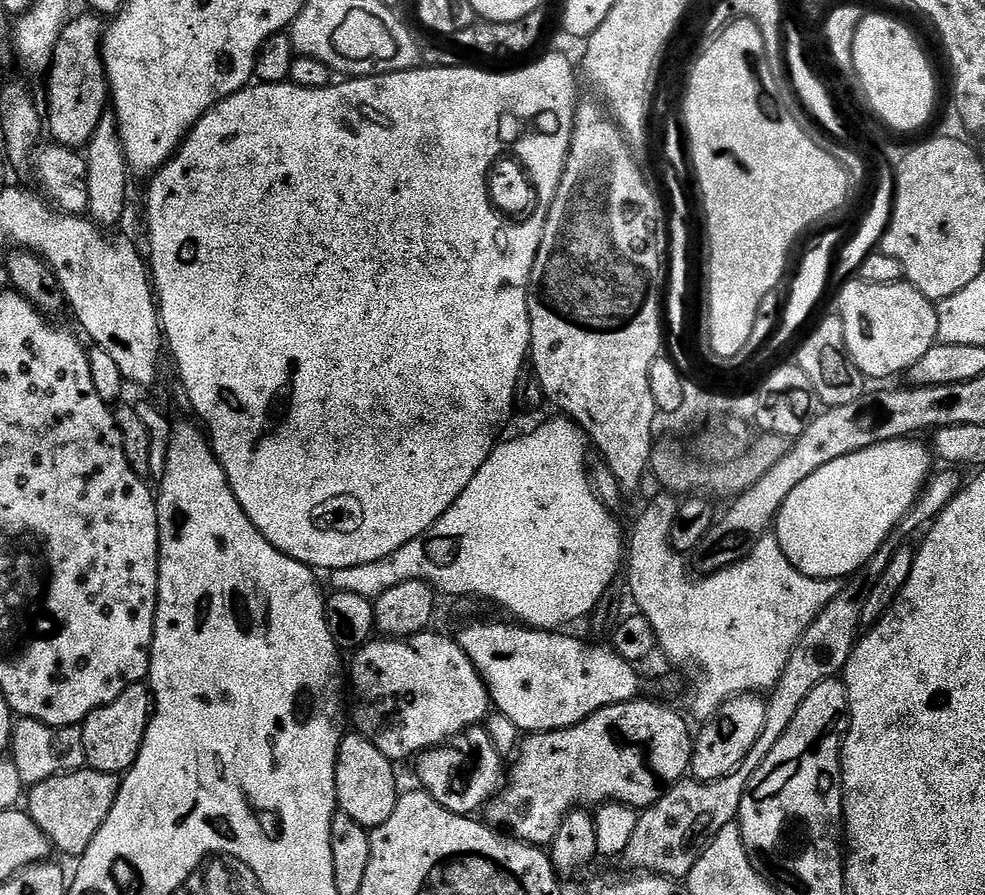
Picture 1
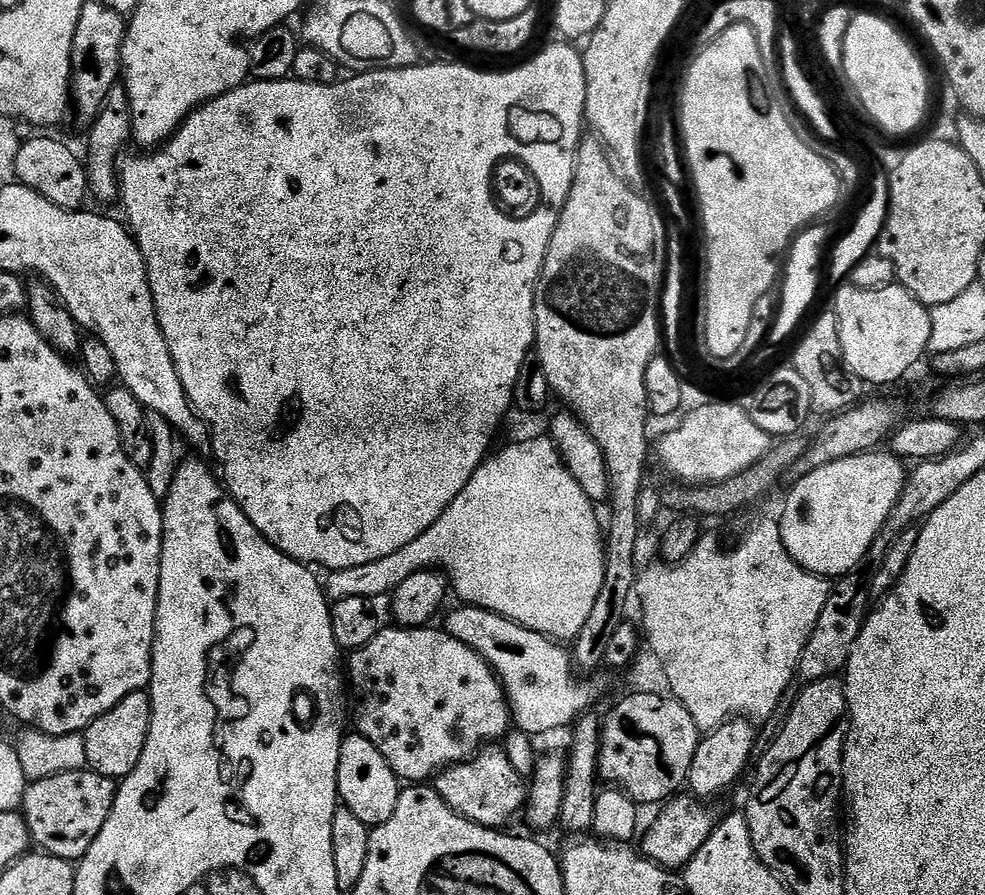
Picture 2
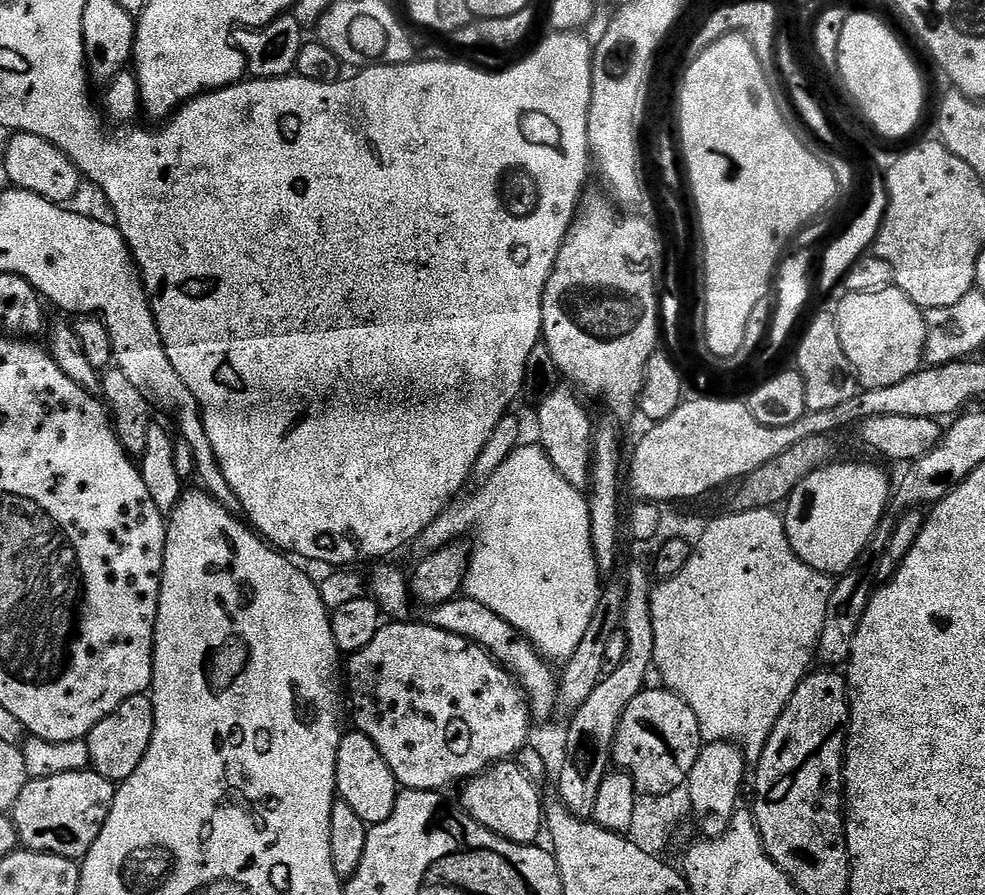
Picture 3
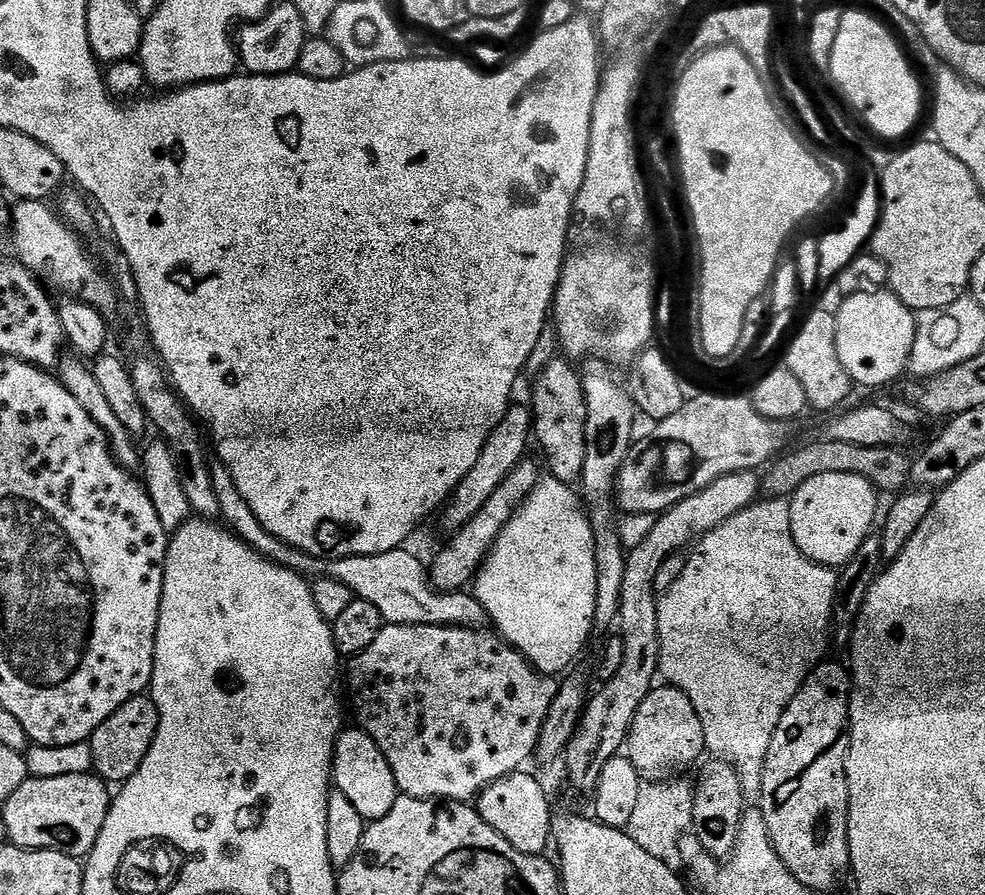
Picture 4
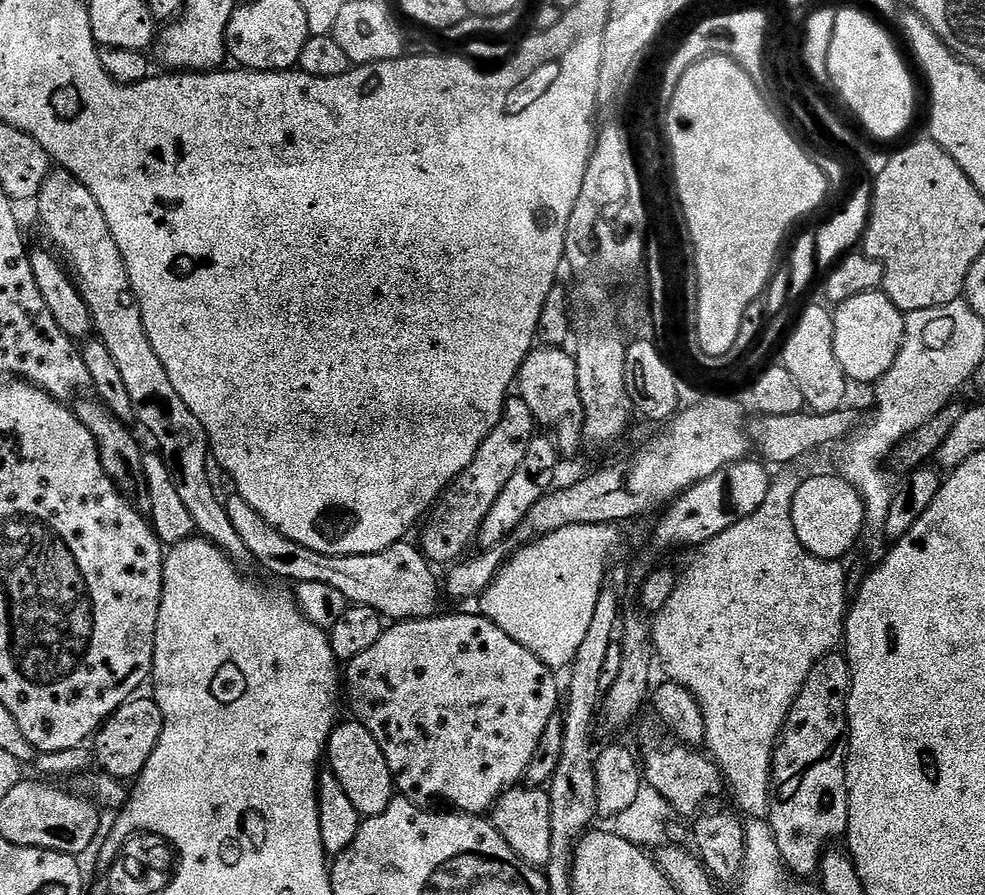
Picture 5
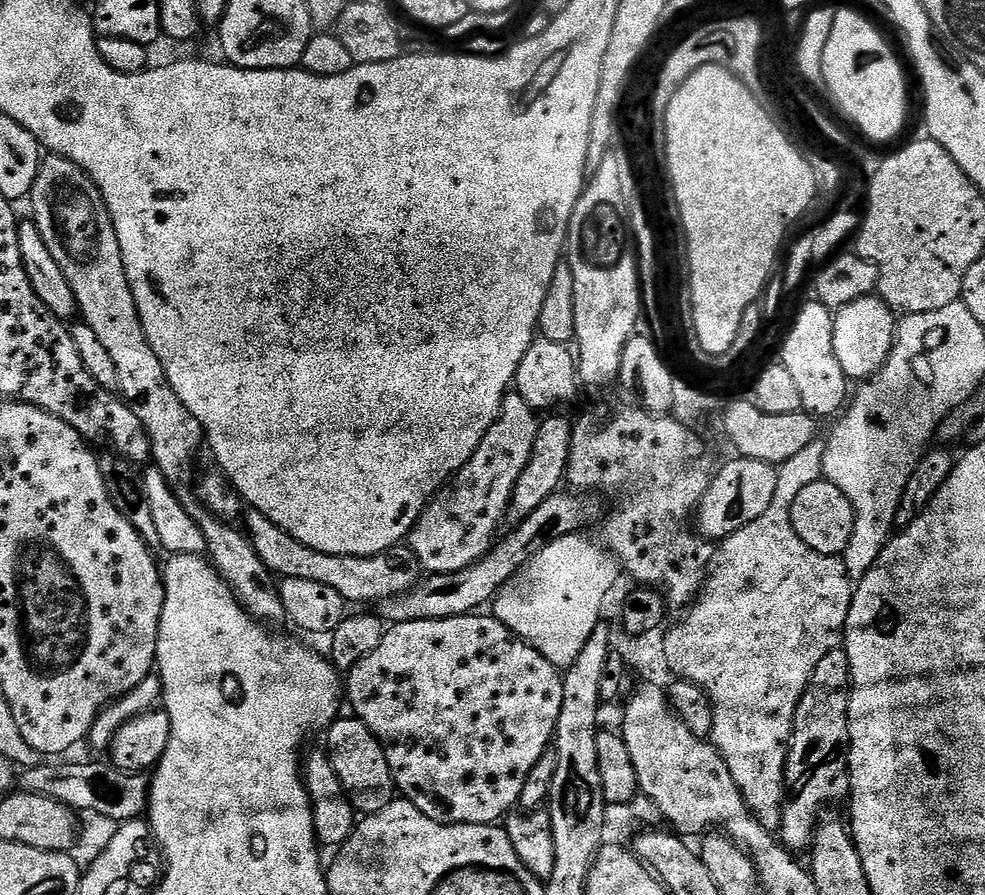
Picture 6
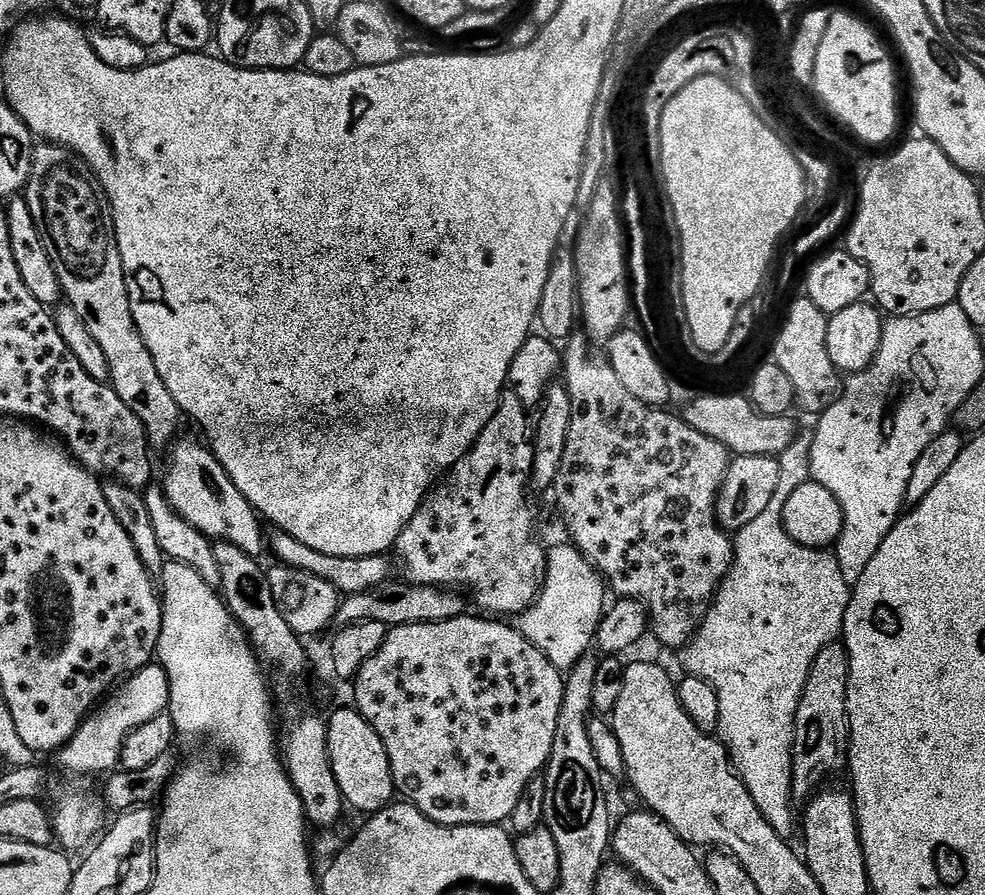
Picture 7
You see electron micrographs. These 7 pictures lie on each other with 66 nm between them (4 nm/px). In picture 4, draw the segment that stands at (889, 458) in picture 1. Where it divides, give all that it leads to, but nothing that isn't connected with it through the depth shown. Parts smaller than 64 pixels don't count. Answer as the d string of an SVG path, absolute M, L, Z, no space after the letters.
M839 472L838 474L818 474L818 478L810 478L798 491L790 497L790 530L794 534L794 542L798 542L798 550L806 554L814 562L822 566L839 570L858 554L862 542L873 535L872 523L876 520L877 489L866 478L853 472Z

